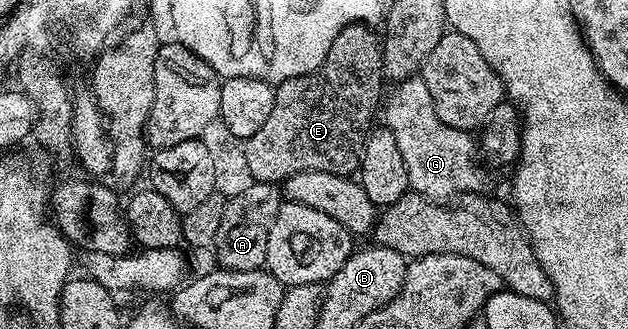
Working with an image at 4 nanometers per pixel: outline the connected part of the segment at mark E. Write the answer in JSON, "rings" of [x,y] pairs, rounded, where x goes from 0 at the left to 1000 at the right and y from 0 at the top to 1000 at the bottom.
{"rings":[[[564,67],[549,85],[543,85],[543,97],[537,97],[537,109],[530,122],[530,134],[524,146],[524,158],[518,170],[518,182],[502,210],[497,225],[486,231],[473,231],[462,237],[438,261],[438,313],[435,316],[435,340],[428,340],[428,353],[422,365],[422,377],[416,377],[416,389],[409,389],[409,401],[403,401],[400,419],[390,432],[392,495],[401,526],[406,553],[427,553],[444,559],[470,526],[476,523],[527,523],[559,535],[570,520],[572,483],[578,477],[578,435],[584,429],[588,398],[592,392],[591,356],[599,356],[600,337],[607,322],[607,301],[613,286],[613,240],[610,231],[610,134],[602,100],[597,103],[589,76]]]}

